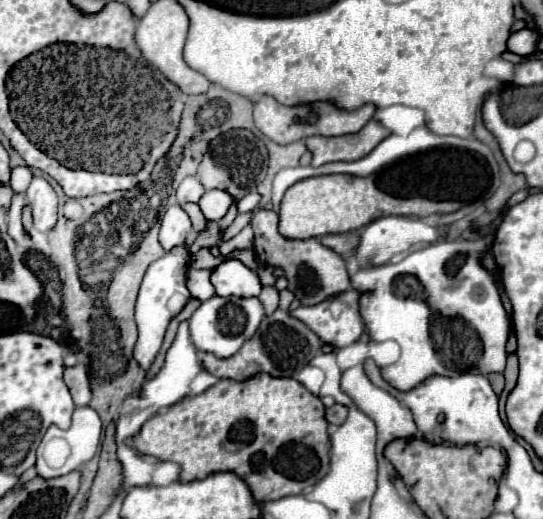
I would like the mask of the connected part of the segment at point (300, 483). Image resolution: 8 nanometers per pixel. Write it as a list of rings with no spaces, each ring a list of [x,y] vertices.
[[[256,375],[238,383],[232,379],[220,379],[216,385],[196,397],[184,397],[166,413],[158,413],[144,423],[134,437],[134,449],[142,455],[152,455],[160,461],[172,461],[180,465],[180,481],[188,483],[202,479],[210,473],[230,471],[236,473],[252,491],[256,503],[274,501],[288,495],[300,495],[306,487],[318,483],[328,467],[328,421],[324,419],[322,401],[312,395],[296,379],[274,379],[270,375]]]

